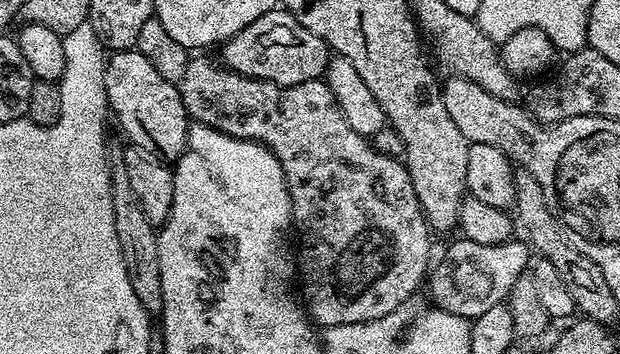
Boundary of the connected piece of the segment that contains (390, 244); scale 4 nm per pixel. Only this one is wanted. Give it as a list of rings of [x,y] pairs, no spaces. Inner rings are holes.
[[[196,54],[189,59],[186,74],[182,74],[178,85],[180,97],[186,106],[189,117],[195,123],[205,124],[222,134],[233,136],[239,140],[252,140],[255,144],[262,144],[272,151],[274,158],[278,158],[278,162],[284,171],[284,181],[288,184],[288,193],[292,199],[292,219],[298,232],[300,228],[301,234],[304,235],[304,300],[302,296],[302,304],[313,325],[326,329],[343,324],[361,324],[362,322],[377,320],[394,310],[405,307],[411,301],[408,299],[419,288],[421,291],[422,285],[430,272],[430,261],[433,259],[432,244],[428,241],[430,229],[427,220],[424,219],[424,211],[420,209],[420,203],[414,194],[414,186],[410,182],[410,174],[407,168],[397,157],[375,152],[369,137],[358,134],[358,130],[350,130],[350,124],[346,122],[339,104],[336,103],[334,94],[329,90],[323,79],[302,82],[289,88],[283,88],[281,84],[272,84],[268,80],[255,80],[249,76],[232,72],[217,63],[215,59],[213,60],[208,57],[208,54]]]

